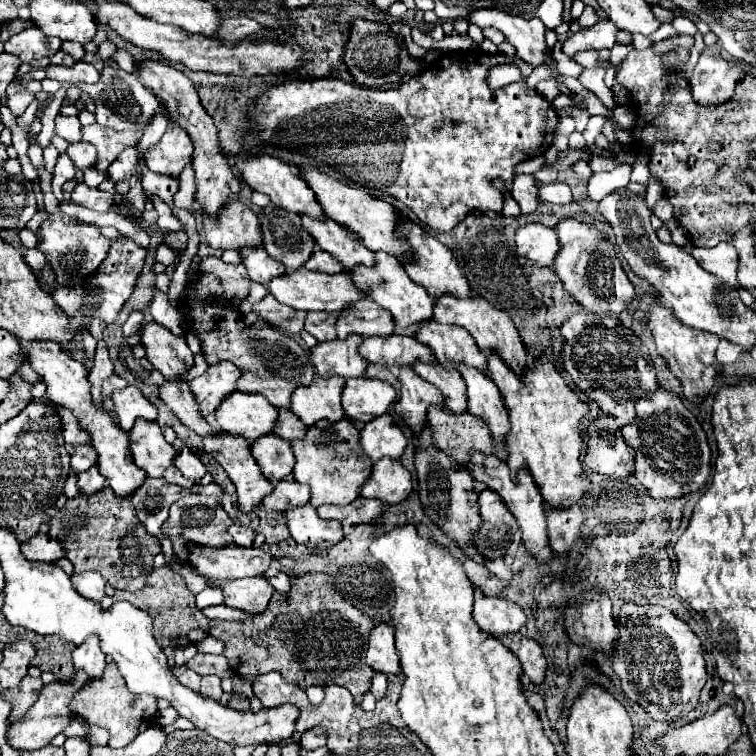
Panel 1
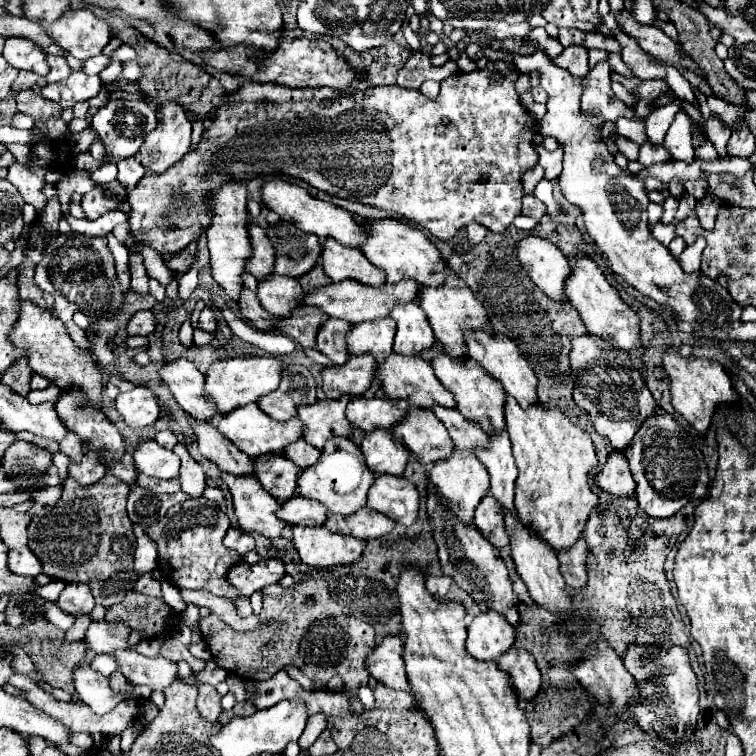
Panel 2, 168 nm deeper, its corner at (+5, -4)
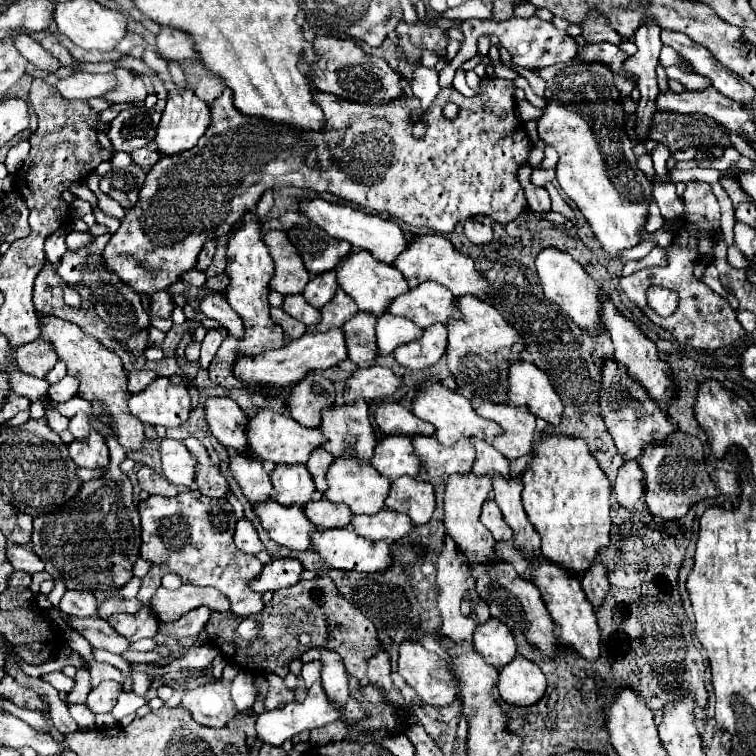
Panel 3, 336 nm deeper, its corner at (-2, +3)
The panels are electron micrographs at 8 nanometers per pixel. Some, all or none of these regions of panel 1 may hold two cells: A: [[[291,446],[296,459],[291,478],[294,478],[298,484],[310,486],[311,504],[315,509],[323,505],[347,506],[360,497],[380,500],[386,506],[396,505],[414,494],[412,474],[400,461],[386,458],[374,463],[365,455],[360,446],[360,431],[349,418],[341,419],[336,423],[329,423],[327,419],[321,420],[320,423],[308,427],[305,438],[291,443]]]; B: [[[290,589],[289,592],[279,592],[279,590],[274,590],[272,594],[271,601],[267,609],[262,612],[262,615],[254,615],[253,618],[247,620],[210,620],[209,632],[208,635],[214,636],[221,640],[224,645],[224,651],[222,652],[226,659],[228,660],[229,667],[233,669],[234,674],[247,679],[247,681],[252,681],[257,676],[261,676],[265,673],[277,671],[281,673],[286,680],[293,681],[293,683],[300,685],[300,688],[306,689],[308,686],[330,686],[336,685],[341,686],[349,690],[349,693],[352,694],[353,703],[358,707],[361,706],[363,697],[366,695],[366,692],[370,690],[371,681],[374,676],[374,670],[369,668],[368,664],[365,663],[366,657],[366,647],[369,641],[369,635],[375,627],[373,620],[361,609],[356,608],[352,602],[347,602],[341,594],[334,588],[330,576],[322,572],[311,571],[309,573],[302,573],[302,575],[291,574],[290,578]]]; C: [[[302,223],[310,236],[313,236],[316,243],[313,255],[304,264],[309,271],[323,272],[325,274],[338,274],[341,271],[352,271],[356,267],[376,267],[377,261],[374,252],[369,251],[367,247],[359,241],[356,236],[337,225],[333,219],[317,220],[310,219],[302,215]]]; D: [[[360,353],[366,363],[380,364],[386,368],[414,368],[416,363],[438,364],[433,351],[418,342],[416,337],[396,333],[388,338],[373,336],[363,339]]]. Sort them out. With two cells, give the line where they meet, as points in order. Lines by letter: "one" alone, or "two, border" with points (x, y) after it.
A: two, border (374, 463), (369, 478), (360, 489), (361, 496)
B: one
C: two, border (317, 248), (320, 248), (334, 258), (343, 270)
D: one

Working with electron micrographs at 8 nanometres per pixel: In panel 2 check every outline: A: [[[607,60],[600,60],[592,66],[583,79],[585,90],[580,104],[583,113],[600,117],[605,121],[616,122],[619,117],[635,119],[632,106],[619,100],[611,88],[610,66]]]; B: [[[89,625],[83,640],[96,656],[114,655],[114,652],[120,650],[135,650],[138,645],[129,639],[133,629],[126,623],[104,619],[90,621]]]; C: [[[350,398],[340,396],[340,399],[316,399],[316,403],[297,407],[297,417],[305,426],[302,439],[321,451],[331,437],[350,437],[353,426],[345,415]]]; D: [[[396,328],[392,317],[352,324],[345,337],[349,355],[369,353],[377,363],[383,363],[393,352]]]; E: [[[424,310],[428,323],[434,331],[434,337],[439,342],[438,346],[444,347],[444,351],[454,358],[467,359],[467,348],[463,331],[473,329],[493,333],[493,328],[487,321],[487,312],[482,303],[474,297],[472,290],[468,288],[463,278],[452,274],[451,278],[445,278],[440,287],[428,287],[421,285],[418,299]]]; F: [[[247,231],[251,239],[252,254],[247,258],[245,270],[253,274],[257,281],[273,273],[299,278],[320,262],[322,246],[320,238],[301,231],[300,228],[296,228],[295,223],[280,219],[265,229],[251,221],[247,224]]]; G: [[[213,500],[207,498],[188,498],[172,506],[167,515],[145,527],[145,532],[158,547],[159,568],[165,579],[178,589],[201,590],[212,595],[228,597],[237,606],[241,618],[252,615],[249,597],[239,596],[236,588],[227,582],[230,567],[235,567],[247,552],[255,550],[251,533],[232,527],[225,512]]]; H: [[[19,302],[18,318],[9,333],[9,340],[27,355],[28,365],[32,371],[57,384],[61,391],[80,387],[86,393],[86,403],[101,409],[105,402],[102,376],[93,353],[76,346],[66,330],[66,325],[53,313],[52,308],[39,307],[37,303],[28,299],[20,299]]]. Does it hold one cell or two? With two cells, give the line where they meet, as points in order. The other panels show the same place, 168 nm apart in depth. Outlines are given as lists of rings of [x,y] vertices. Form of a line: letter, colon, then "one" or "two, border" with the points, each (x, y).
A: one
B: one
C: one
D: one
E: one
F: two, border (265, 229), (265, 234), (270, 240), (275, 253), (273, 272)
G: two, border (231, 526), (223, 535), (222, 542), (228, 548), (237, 551), (243, 556)
H: one

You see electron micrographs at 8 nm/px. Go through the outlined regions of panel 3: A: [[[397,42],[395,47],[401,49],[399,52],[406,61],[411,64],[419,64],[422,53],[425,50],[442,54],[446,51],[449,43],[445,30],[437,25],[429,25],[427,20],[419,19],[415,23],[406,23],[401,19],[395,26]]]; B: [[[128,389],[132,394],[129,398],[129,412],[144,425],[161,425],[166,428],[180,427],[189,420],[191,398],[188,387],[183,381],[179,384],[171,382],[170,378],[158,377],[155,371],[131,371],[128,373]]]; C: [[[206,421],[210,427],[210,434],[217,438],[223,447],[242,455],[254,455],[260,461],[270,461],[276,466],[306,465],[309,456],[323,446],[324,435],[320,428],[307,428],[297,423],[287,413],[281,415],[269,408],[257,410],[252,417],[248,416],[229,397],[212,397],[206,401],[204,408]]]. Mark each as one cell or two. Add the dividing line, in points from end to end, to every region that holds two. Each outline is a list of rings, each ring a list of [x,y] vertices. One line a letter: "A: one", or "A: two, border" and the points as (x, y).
A: one
B: two, border (158, 377), (142, 390), (132, 394)
C: two, border (251, 417), (247, 422), (245, 436), (247, 447), (252, 454)

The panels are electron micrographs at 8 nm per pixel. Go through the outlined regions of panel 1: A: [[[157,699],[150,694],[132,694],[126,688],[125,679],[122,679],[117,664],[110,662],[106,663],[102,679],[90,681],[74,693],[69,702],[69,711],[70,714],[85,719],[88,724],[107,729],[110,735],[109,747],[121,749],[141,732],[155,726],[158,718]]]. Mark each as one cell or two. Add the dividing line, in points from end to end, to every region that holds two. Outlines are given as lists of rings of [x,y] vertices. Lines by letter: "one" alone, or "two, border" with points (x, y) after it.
A: one

